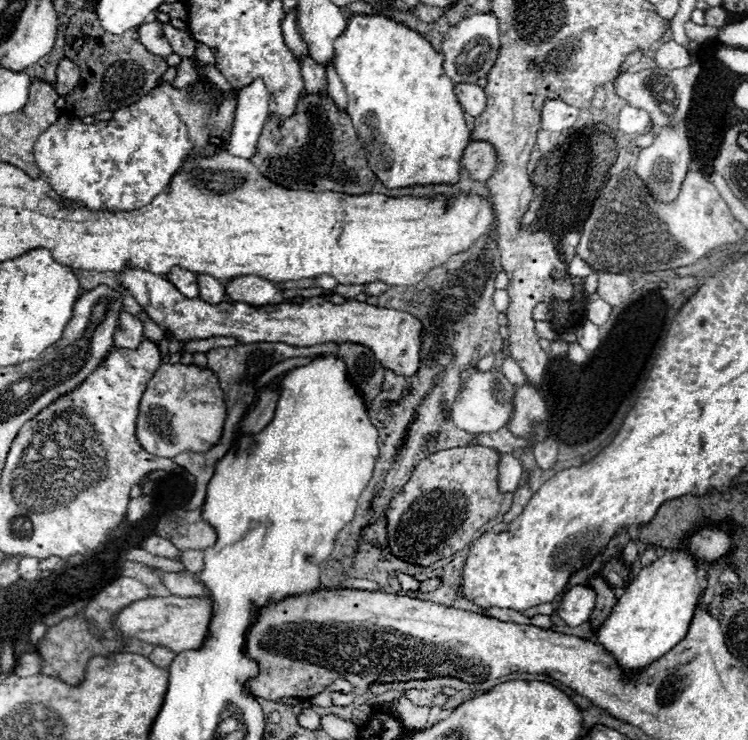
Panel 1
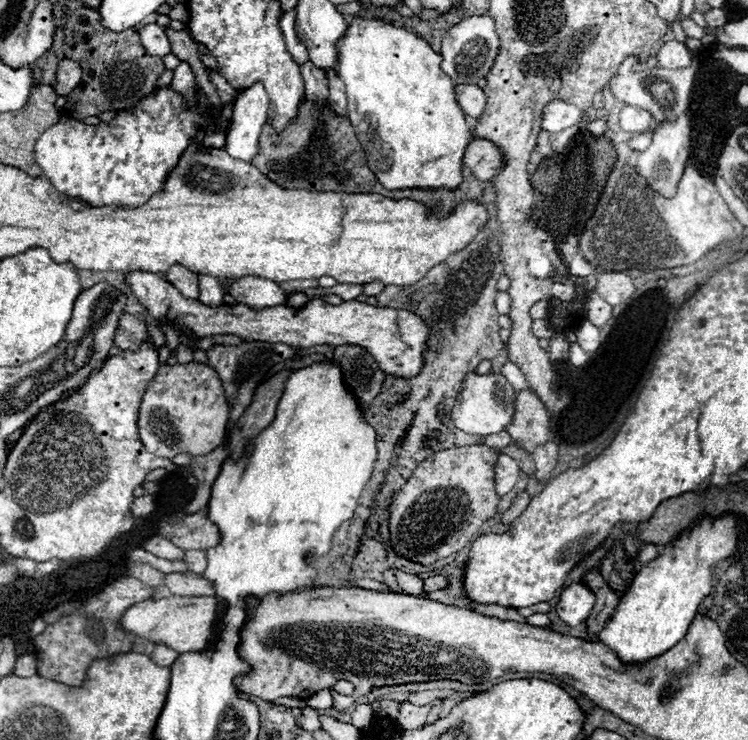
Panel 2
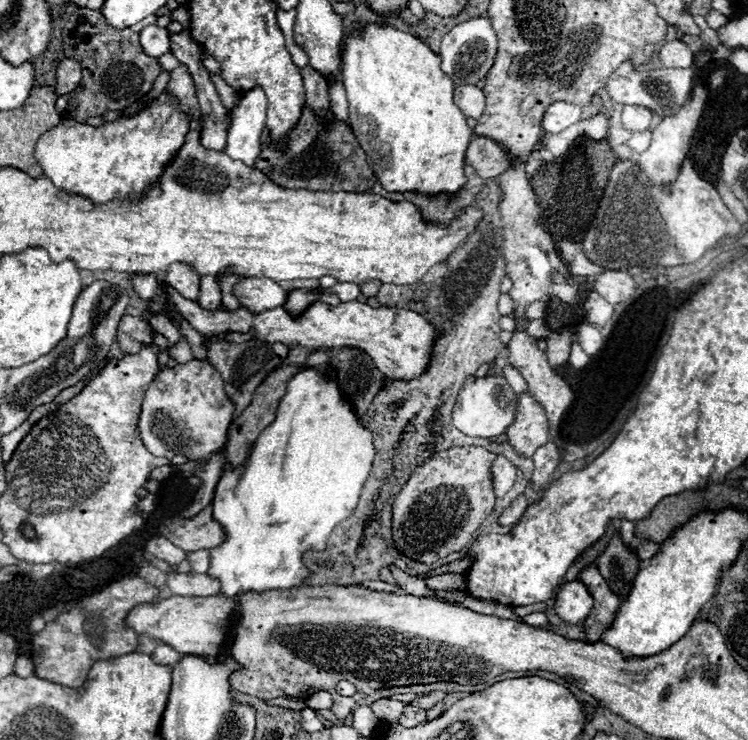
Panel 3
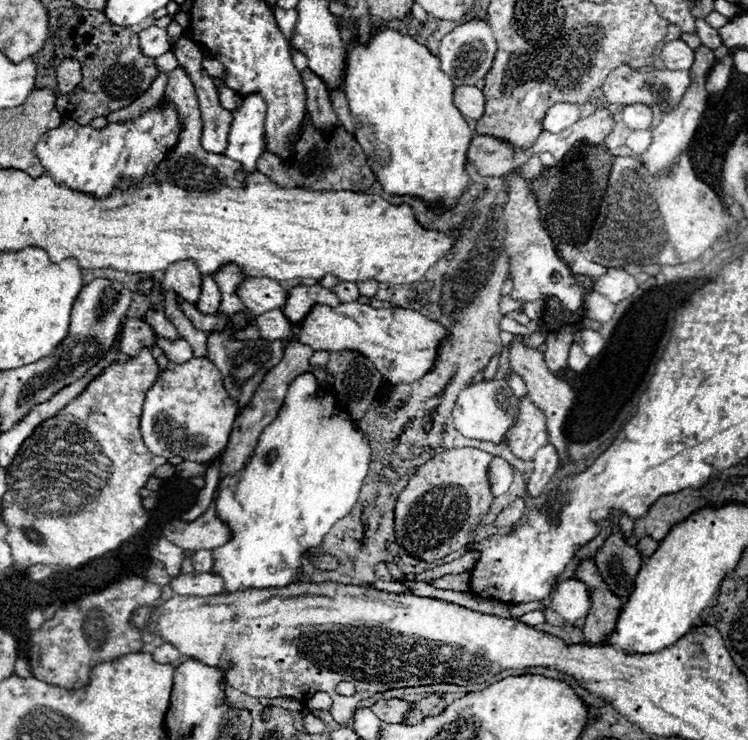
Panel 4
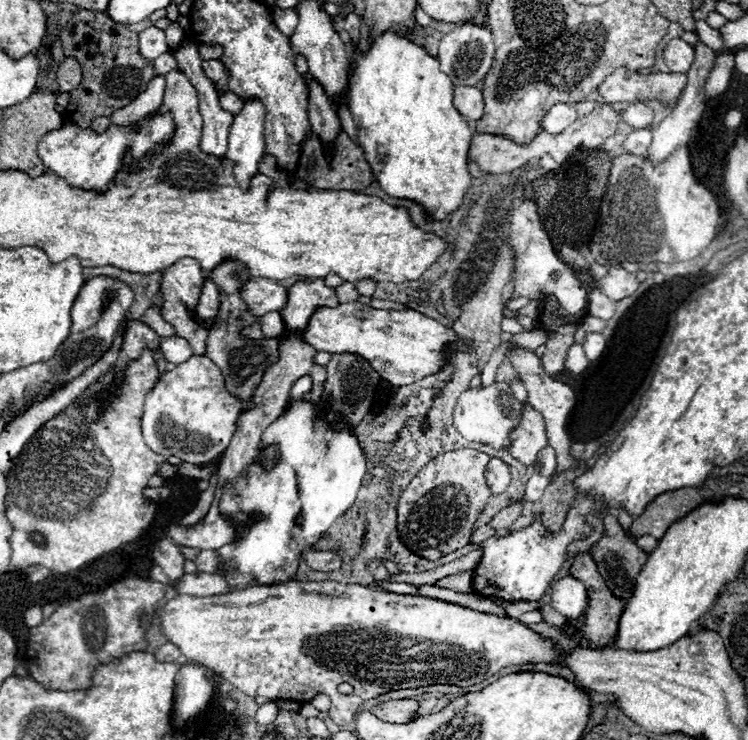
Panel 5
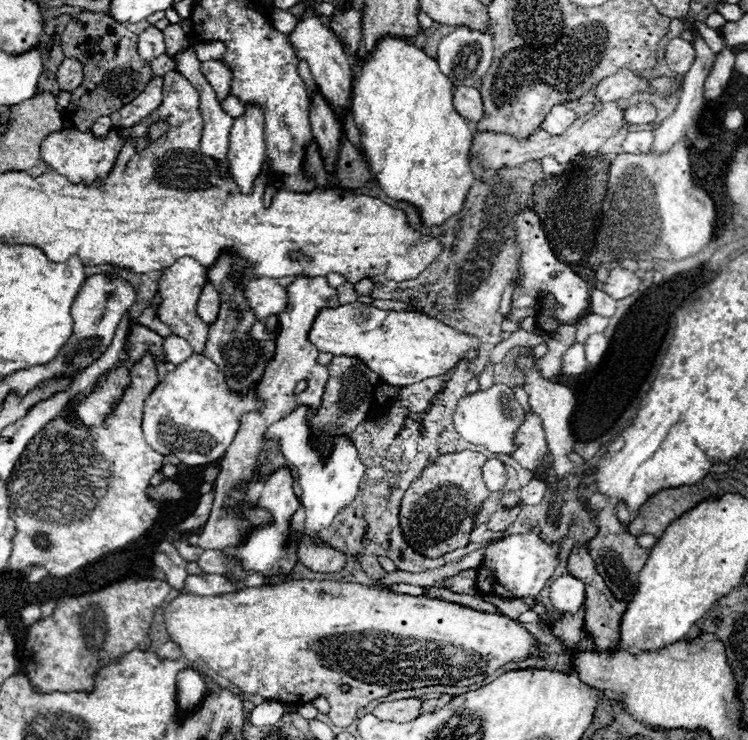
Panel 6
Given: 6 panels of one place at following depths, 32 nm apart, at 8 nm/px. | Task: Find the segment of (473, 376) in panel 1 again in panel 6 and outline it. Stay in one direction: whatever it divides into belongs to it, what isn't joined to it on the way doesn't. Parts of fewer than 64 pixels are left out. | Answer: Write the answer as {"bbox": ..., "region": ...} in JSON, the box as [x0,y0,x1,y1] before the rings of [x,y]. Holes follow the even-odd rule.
{"bbox":[454,384,524,454],"region":[[[494,384],[484,392],[476,390],[474,394],[464,394],[454,410],[454,426],[464,440],[486,446],[488,450],[500,454],[514,452],[514,432],[520,428],[522,420],[524,420],[524,410],[520,402],[514,398],[512,388],[508,388],[506,384]]]}

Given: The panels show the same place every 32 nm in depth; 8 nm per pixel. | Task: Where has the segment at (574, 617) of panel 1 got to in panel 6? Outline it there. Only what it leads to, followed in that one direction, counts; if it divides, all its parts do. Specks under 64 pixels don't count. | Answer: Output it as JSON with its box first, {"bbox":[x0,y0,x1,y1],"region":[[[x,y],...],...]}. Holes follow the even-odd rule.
{"bbox":[550,574,586,614],"region":[[[570,574],[560,576],[550,584],[550,602],[558,612],[572,612],[576,614],[586,600],[584,584]]]}

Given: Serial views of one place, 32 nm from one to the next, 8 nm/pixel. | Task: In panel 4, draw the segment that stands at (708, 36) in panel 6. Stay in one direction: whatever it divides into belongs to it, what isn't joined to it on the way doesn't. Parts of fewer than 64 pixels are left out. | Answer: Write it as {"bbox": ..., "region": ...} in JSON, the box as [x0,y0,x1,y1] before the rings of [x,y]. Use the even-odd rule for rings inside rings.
{"bbox":[696,18,722,50],"region":[[[696,18],[696,26],[698,26],[698,36],[700,36],[700,40],[702,40],[702,44],[704,44],[706,48],[716,50],[718,46],[722,46],[722,42],[720,42],[720,38],[718,38],[718,30],[710,28],[710,26],[704,22],[704,18]]]}

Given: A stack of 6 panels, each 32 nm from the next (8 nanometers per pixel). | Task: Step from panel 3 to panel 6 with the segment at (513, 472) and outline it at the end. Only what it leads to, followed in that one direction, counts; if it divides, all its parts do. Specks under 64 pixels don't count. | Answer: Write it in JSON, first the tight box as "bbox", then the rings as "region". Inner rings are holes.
{"bbox":[482,458,508,492],"region":[[[490,458],[484,468],[482,468],[482,476],[484,476],[484,482],[488,486],[490,492],[502,492],[504,490],[504,484],[508,480],[508,474],[506,474],[506,466],[504,462],[500,462],[498,458]]]}

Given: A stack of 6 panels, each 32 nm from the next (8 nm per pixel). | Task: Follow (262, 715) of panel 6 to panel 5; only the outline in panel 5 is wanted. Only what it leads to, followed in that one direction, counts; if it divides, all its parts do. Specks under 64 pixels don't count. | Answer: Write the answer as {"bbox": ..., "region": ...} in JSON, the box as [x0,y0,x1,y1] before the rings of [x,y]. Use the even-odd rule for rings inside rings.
{"bbox":[256,704,278,724],"region":[[[262,704],[260,710],[258,710],[258,714],[256,714],[256,720],[260,724],[270,724],[276,718],[276,712],[278,712],[276,704]]]}

